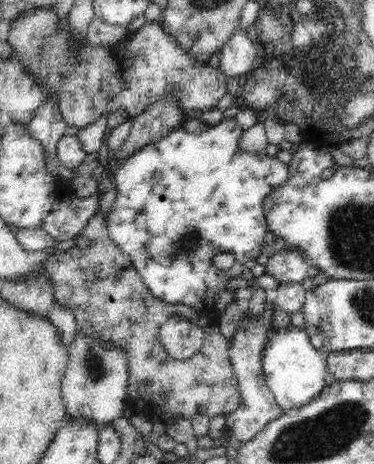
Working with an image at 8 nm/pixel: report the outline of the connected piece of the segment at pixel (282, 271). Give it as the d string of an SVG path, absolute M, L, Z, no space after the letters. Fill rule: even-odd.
M281 249L273 251L265 266L265 272L285 282L302 282L307 277L309 263L298 252Z

